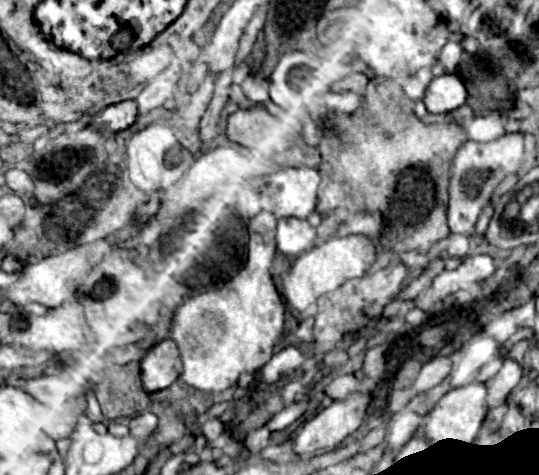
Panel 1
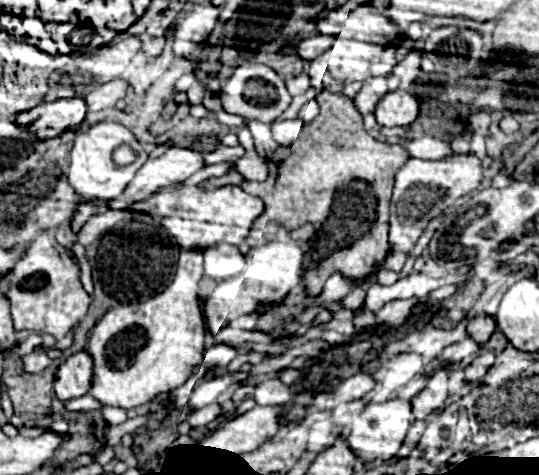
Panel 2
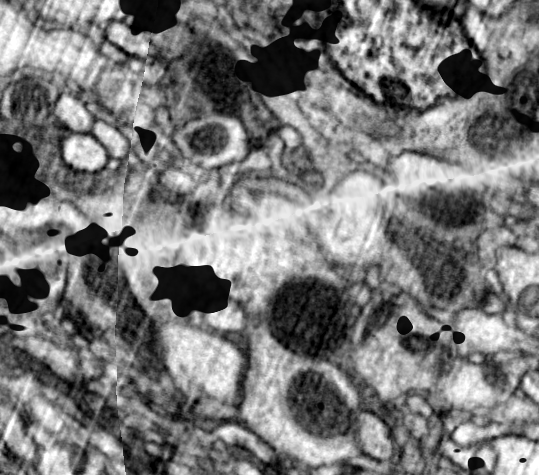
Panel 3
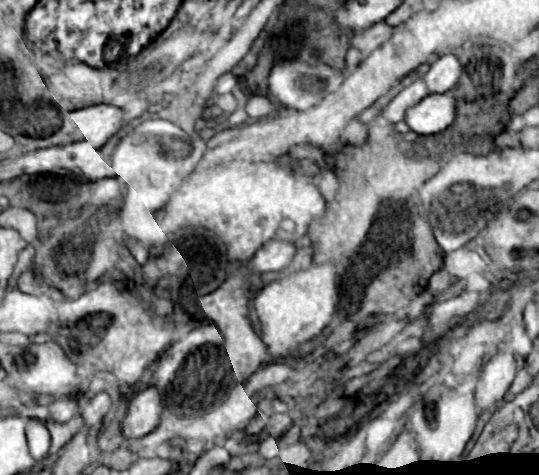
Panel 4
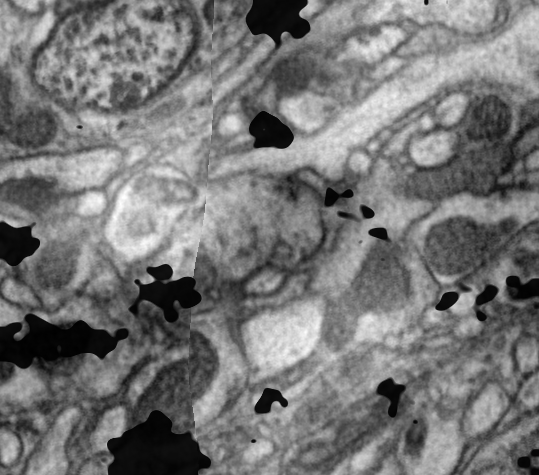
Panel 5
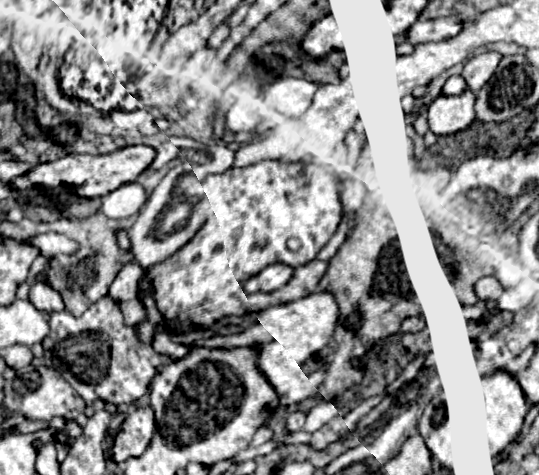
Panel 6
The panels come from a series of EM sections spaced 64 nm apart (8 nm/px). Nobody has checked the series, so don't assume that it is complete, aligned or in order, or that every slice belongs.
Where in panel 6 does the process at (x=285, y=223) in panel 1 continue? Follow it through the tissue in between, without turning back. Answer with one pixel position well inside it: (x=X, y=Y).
(x=274, y=277)

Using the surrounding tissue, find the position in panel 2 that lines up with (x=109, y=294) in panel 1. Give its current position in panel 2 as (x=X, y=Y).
(x=43, y=286)

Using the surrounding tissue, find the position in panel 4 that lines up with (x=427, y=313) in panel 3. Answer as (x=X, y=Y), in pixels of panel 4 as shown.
(x=89, y=289)

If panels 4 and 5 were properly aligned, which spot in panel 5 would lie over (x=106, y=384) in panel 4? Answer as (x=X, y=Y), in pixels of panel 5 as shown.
(x=79, y=395)

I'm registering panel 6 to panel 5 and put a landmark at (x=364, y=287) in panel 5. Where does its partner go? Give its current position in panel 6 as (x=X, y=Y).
(x=379, y=272)

